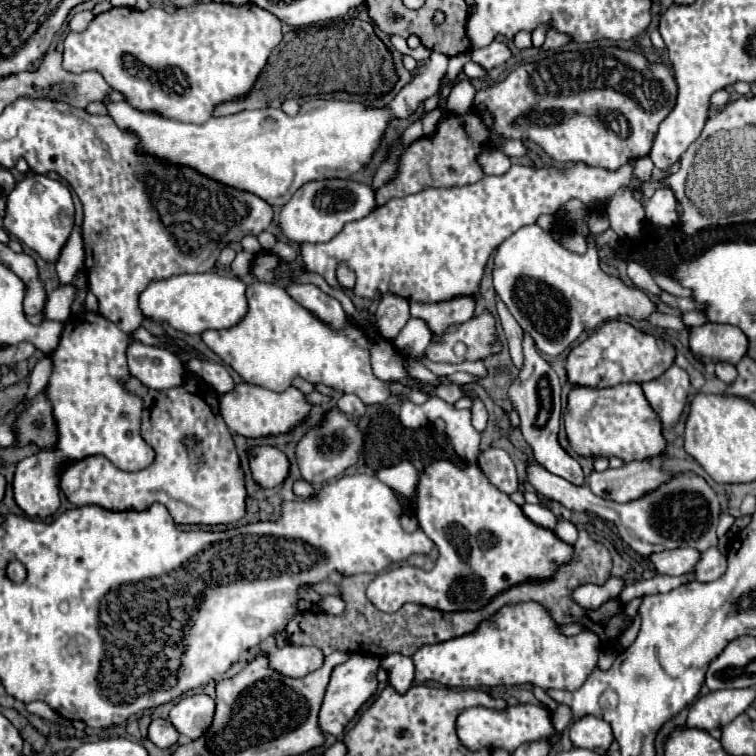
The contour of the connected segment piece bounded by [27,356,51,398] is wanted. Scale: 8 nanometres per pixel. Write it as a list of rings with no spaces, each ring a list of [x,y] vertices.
[[[43,356],[43,358],[35,364],[35,368],[33,368],[33,372],[31,372],[31,384],[29,384],[27,398],[33,398],[35,394],[39,394],[39,390],[45,388],[49,376],[51,376],[51,358],[49,358],[49,356]]]

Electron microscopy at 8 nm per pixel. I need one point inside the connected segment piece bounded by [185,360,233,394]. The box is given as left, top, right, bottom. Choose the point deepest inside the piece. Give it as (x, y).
(214, 374)

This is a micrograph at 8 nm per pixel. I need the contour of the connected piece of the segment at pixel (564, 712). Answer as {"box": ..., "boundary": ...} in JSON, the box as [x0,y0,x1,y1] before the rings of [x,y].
{"box":[551,706,571,734],"boundary":[[[559,706],[559,710],[551,716],[551,724],[553,724],[553,732],[559,734],[571,720],[571,712],[567,706]]]}

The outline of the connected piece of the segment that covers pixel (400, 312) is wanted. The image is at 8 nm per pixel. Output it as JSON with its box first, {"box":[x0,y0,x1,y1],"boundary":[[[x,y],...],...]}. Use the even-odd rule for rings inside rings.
{"box":[377,296,409,340],"boundary":[[[385,296],[381,298],[377,312],[377,328],[379,328],[379,336],[385,340],[393,340],[401,328],[407,324],[409,316],[409,302],[405,298],[399,296]]]}

